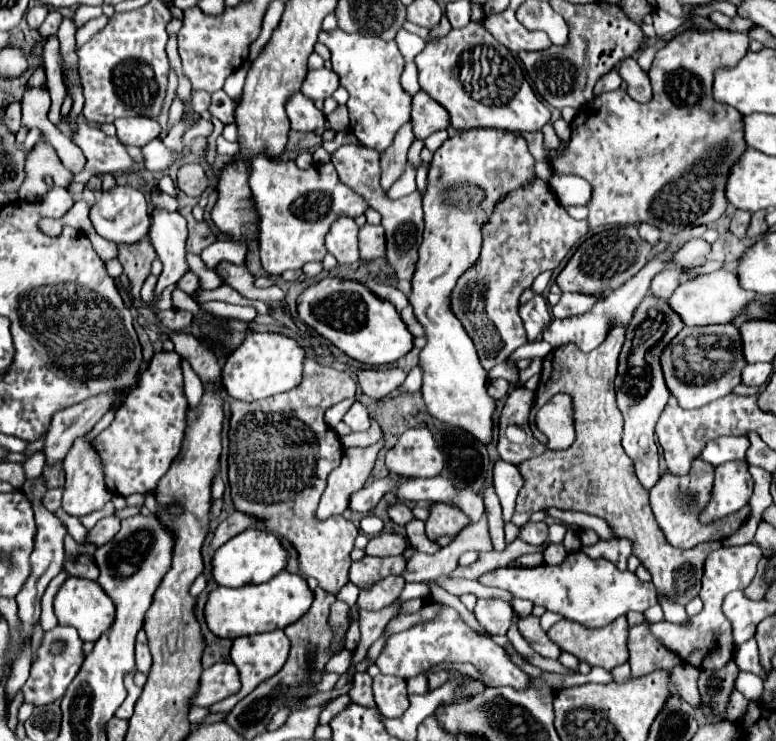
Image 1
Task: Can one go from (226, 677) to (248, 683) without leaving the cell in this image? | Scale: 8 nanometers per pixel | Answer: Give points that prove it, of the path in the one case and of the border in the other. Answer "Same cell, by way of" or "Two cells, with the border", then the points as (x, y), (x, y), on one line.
Two cells, with the border (208, 707), (240, 692), (240, 672), (236, 665), (231, 662)

